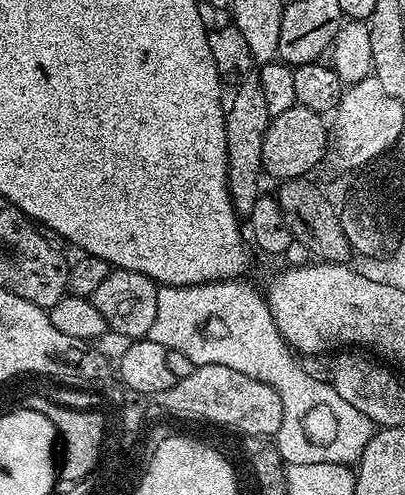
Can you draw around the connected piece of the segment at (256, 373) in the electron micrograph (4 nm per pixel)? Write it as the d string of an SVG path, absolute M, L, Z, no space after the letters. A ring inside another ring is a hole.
M245 281L204 282L198 286L158 285L159 308L148 337L174 355L182 354L193 366L224 364L235 368L235 372L243 372L243 376L251 376L251 380L271 384L283 400L283 424L275 435L282 462L288 465L356 464L375 432L374 422L368 414L359 412L355 404L347 404L329 382L307 376L302 363L277 330L266 295Z

